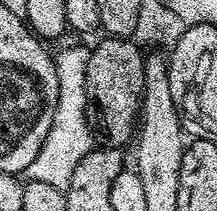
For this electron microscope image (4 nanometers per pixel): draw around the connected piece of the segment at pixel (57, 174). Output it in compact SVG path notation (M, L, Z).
M71 46L67 50L56 51L53 63L55 72L59 76L59 100L55 104L55 116L51 120L51 132L47 132L47 140L39 148L35 160L31 160L27 171L27 178L31 181L51 184L52 187L66 191L71 184L71 176L75 176L75 168L79 168L79 160L87 156L94 149L94 131L91 129L91 119L87 113L87 60L89 50L86 47Z

